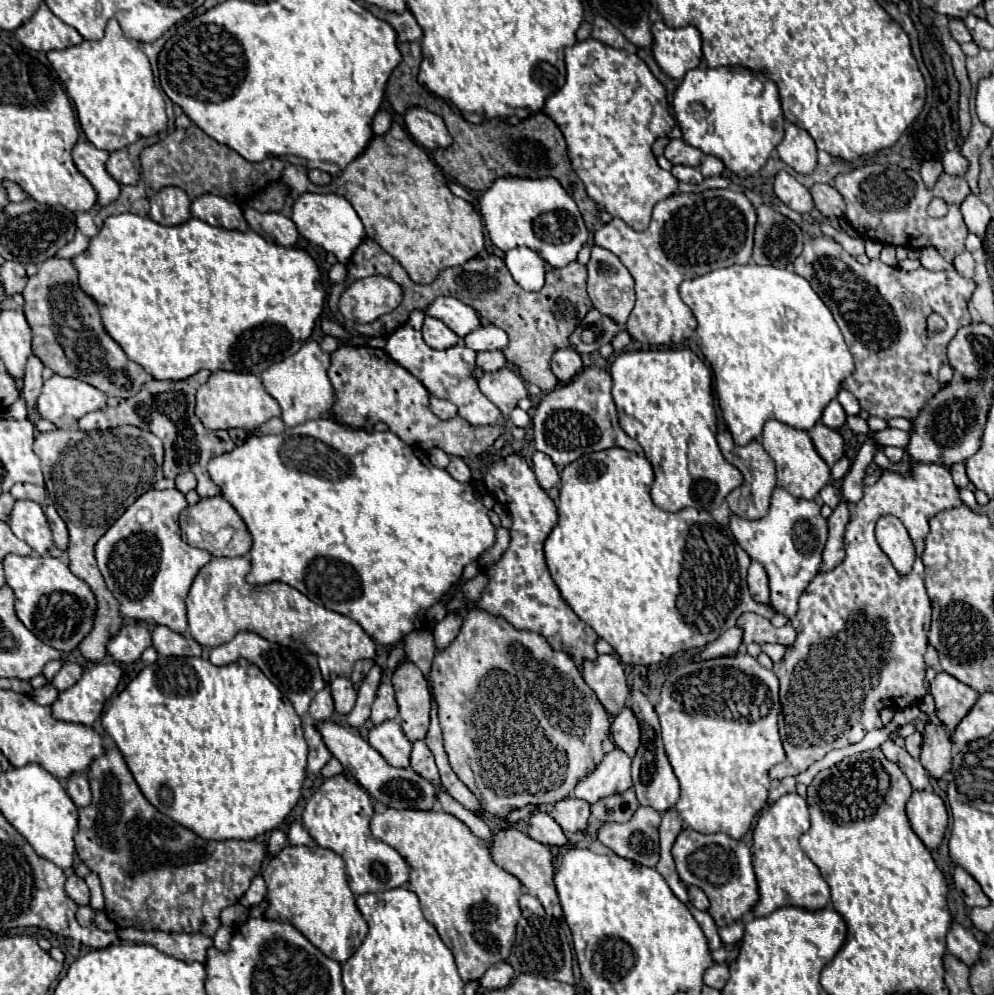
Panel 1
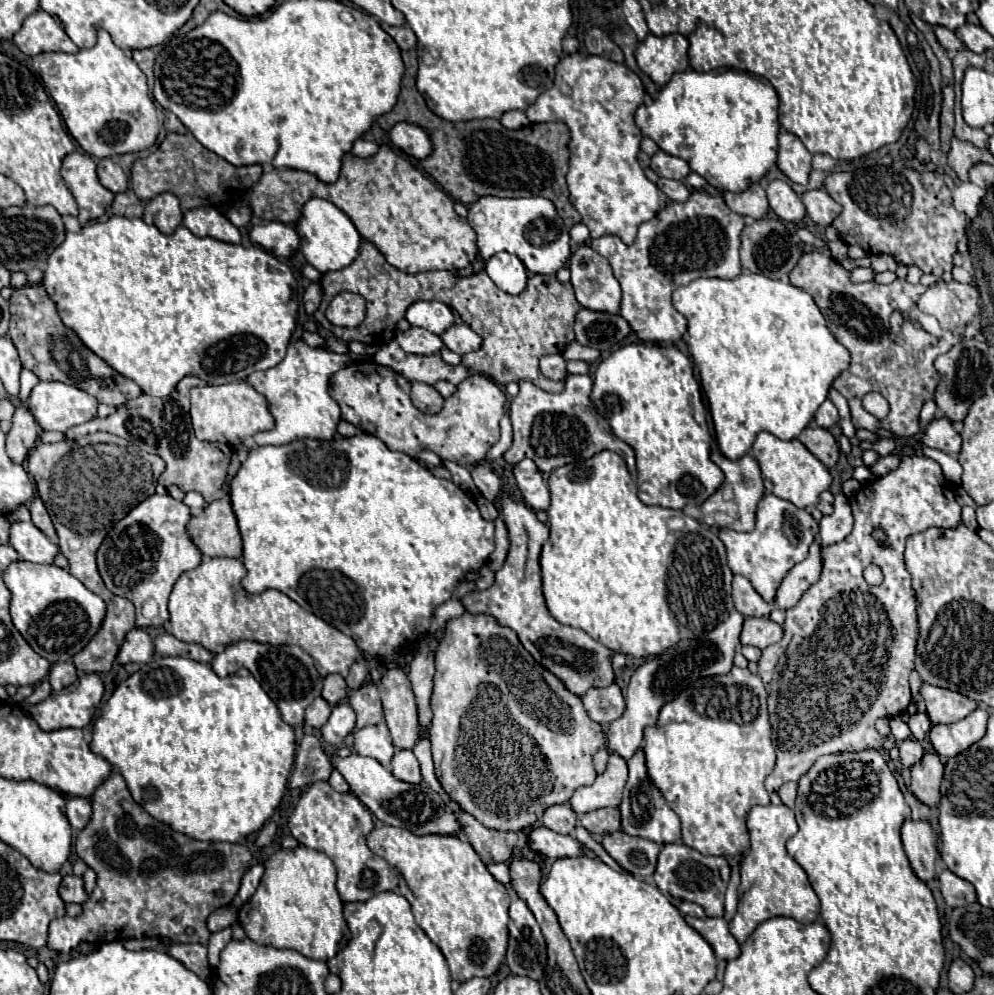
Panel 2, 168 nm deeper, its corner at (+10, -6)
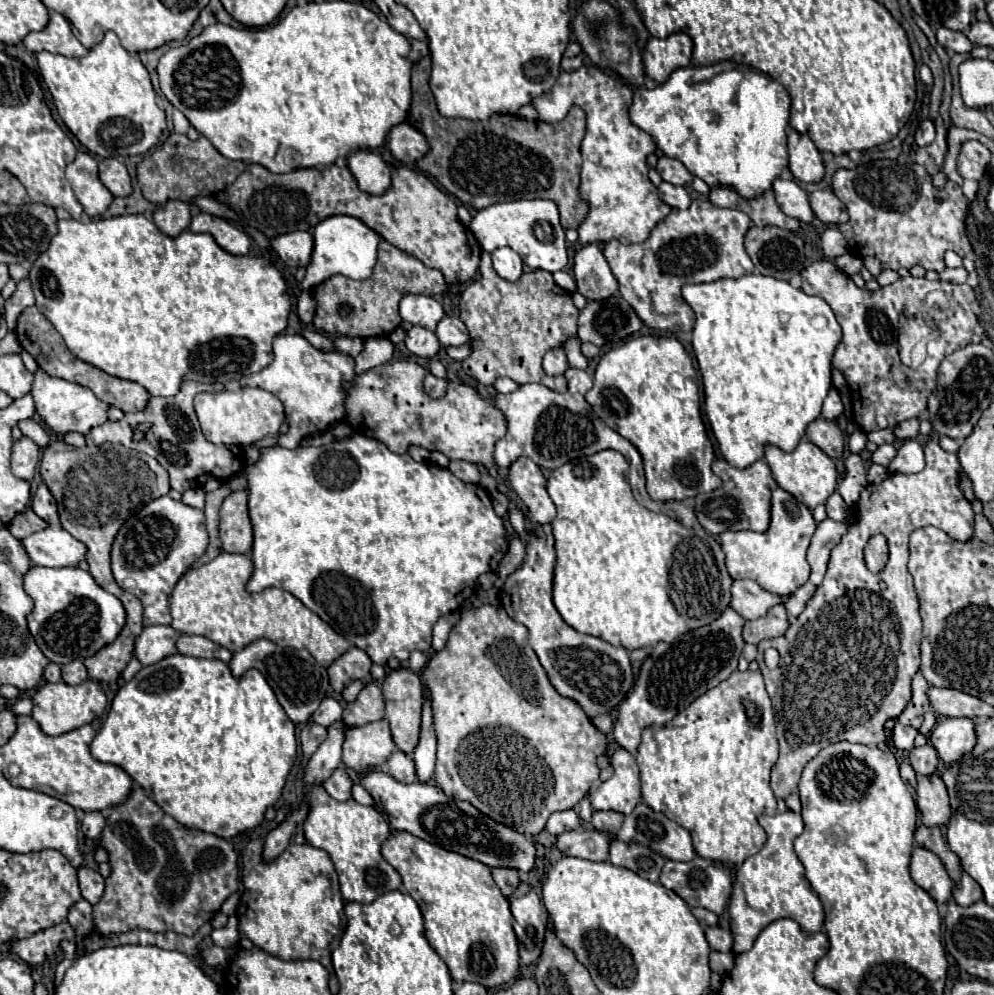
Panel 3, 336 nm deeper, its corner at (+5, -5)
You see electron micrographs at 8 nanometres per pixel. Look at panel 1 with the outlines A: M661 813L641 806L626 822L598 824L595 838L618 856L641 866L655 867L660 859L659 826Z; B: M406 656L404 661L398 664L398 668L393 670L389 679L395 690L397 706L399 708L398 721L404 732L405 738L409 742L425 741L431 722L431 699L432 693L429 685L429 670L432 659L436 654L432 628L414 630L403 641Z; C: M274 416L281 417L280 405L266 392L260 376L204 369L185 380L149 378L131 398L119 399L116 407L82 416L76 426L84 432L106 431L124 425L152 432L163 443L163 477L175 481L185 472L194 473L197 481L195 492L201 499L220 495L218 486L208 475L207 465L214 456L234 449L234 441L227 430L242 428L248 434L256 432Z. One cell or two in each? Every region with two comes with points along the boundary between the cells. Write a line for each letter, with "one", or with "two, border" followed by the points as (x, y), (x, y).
A: one
B: two, border (405, 659), (409, 659), (427, 679)
C: two, border (211, 372), (205, 382), (195, 392), (194, 413), (205, 427), (226, 431)

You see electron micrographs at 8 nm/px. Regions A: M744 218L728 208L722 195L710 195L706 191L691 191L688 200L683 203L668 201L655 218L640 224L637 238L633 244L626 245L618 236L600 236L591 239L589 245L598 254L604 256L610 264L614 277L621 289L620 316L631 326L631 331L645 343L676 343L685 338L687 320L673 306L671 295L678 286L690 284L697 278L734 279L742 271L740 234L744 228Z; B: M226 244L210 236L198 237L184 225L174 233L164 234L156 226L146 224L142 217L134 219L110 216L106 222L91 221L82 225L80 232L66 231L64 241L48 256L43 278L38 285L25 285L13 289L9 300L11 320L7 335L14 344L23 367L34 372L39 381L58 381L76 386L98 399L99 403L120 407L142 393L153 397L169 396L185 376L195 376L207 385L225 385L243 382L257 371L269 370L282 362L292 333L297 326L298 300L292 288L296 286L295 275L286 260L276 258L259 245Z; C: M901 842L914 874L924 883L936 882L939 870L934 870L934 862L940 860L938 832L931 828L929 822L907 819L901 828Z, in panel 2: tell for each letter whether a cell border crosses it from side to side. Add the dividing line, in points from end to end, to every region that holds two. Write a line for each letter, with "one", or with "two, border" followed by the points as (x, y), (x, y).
A: one
B: two, border (41, 283), (55, 305), (59, 319), (88, 348), (119, 373), (131, 379), (142, 392)
C: one

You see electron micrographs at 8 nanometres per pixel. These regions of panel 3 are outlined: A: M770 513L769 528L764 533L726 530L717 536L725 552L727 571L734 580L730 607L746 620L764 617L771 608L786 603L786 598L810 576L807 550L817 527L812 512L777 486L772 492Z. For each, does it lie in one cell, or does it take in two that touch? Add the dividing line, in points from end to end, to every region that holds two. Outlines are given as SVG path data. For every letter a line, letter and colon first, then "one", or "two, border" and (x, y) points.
A: two, border (734, 580), (752, 579), (766, 590), (783, 594), (786, 597)

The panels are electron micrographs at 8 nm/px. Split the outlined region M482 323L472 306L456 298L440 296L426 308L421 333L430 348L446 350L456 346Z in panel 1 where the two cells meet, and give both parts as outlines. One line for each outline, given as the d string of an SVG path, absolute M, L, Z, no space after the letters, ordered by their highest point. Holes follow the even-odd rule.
M445 296L436 298L426 308L425 315L430 315L444 322L461 340L483 323L478 312L472 306L463 304L463 302L456 300L456 298Z
M425 315L421 333L424 342L434 350L446 350L462 341L444 322L430 315Z

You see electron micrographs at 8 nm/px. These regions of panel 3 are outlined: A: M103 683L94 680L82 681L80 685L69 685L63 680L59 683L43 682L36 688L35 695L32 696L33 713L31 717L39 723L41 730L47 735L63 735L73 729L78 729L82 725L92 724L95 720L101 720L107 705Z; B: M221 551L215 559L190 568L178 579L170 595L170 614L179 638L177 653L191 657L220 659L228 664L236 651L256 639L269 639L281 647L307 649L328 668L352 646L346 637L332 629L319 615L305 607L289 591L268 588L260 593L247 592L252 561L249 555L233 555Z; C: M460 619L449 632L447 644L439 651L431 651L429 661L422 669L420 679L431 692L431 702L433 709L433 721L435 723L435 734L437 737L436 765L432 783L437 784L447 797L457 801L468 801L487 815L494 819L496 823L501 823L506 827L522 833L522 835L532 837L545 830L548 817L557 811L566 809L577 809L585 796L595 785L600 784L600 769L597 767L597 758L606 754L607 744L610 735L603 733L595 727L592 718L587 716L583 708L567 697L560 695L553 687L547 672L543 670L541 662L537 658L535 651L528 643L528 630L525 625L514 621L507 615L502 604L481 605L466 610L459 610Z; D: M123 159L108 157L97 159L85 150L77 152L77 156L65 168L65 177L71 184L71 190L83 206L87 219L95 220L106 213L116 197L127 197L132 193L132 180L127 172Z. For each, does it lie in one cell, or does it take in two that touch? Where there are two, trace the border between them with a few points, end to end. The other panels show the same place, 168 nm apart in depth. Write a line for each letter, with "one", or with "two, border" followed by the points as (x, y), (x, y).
A: one
B: two, border (179, 634), (206, 636), (232, 653)
C: one
D: two, border (99, 159), (97, 162), (98, 178), (114, 197)

